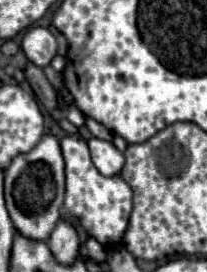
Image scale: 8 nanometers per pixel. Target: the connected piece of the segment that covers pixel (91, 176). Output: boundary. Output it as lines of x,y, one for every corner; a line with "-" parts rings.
67,135
60,139
60,147
66,162
66,196
64,210
78,220
84,232
96,238
104,248
122,244
124,232
132,212
132,190
120,176
102,176
92,164
86,140
78,135

